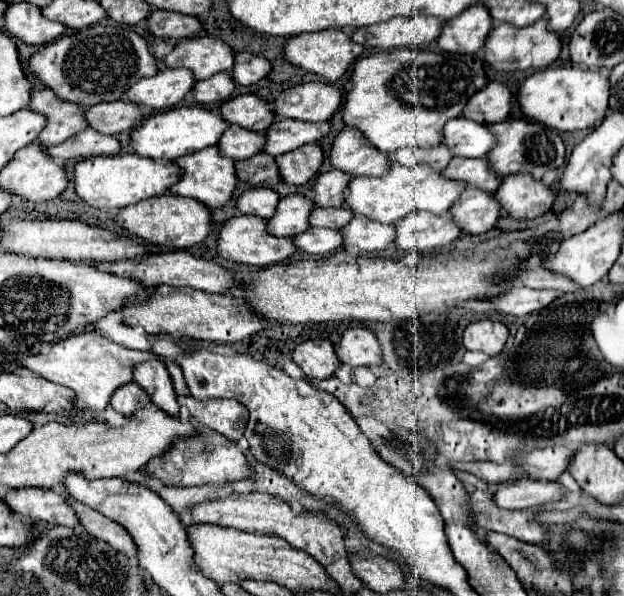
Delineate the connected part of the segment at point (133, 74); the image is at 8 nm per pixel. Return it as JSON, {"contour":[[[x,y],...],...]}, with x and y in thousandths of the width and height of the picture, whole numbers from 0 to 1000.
{"contour":[[[149,42],[101,59],[95,69],[66,79],[46,99],[46,112],[59,133],[95,159],[95,166],[130,173],[136,180],[197,166],[220,133],[242,129],[255,119],[252,99],[239,86],[236,69],[216,52],[204,55],[204,49],[184,42]]]}

